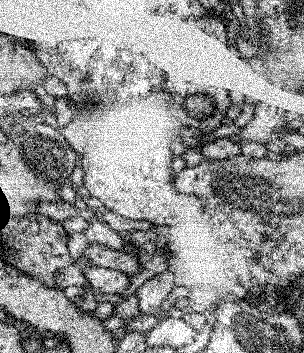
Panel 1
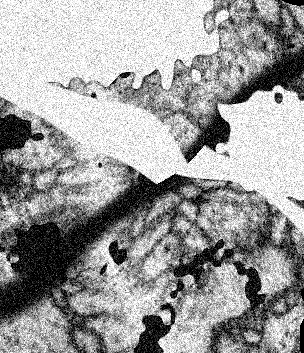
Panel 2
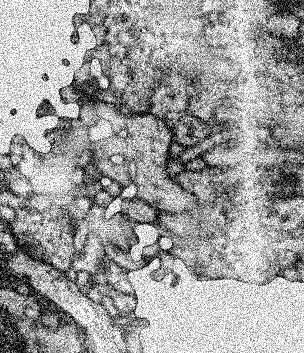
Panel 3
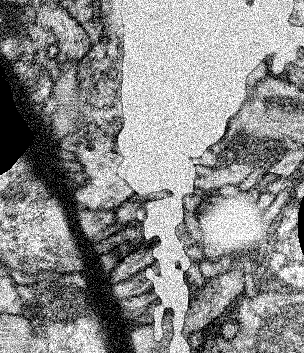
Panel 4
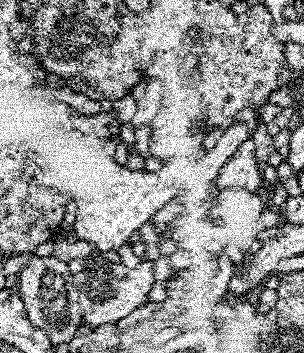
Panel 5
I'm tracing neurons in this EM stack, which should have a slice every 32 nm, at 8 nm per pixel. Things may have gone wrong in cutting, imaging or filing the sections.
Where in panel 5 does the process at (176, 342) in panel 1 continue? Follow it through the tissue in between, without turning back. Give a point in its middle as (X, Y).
(303, 140)

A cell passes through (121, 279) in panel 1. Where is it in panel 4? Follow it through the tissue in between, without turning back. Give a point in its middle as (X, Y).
(141, 282)

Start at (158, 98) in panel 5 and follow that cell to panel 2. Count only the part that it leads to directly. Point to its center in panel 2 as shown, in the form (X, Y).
(78, 176)

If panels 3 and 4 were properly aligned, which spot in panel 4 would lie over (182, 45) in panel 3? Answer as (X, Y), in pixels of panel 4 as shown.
(106, 51)

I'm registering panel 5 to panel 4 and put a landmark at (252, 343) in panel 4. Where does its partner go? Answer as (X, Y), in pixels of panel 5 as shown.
(274, 330)

